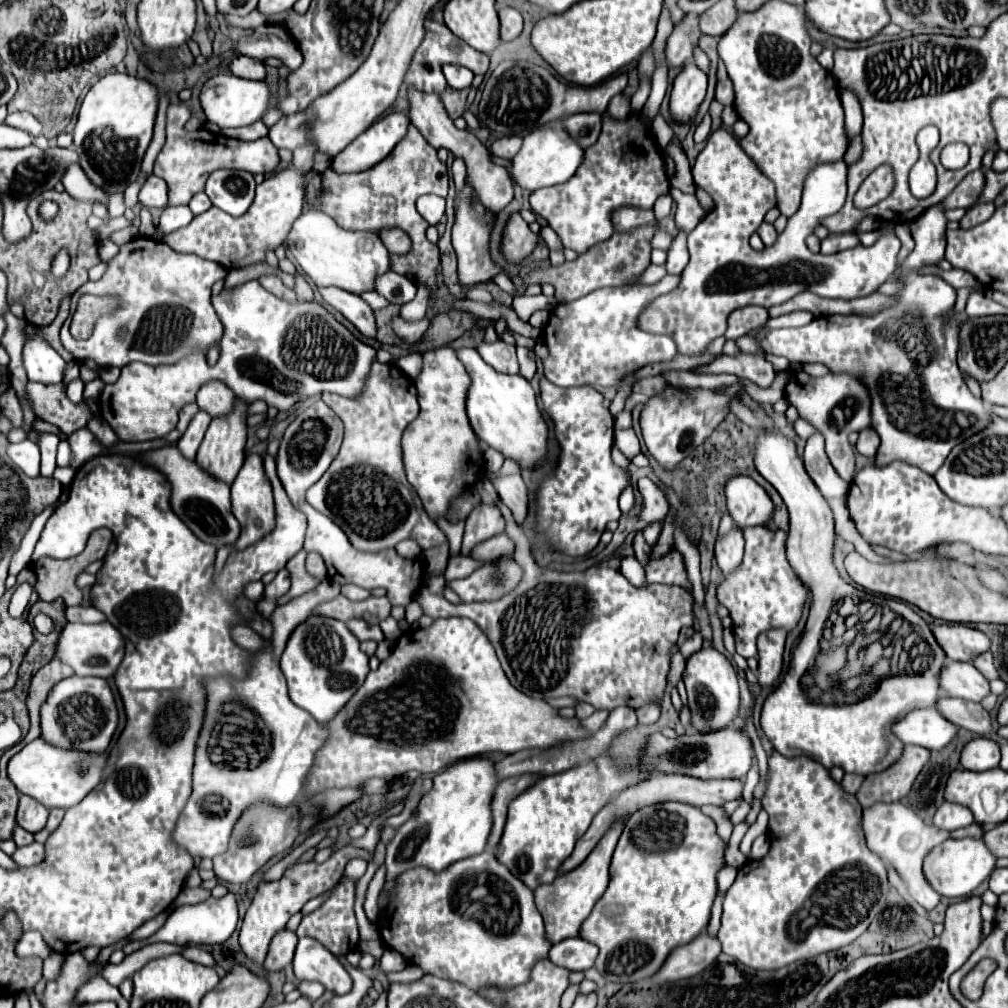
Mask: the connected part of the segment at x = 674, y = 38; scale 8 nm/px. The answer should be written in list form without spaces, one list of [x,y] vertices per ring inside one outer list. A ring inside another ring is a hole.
[[[688,14],[678,28],[668,38],[666,44],[666,60],[670,66],[680,68],[692,56],[692,48],[700,38],[698,30],[698,14]]]

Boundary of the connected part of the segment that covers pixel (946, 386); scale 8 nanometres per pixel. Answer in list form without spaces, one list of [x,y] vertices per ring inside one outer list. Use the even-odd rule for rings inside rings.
[[[932,206],[928,208],[922,216],[918,216],[912,224],[910,224],[910,230],[912,230],[912,238],[916,242],[914,250],[908,254],[908,258],[904,260],[904,264],[900,266],[900,276],[898,276],[898,282],[902,282],[902,290],[896,292],[892,298],[894,302],[898,302],[898,306],[890,306],[890,310],[880,310],[880,314],[872,314],[872,316],[858,316],[858,314],[832,314],[832,316],[820,316],[820,318],[814,318],[810,324],[806,326],[800,326],[800,328],[782,328],[782,330],[770,330],[770,334],[762,340],[762,350],[764,352],[770,352],[770,354],[776,354],[776,356],[784,356],[788,358],[790,362],[820,362],[824,364],[830,372],[842,372],[846,370],[846,374],[858,374],[858,378],[862,376],[866,382],[866,386],[870,386],[870,398],[872,398],[872,428],[878,432],[880,436],[880,448],[878,448],[878,454],[876,454],[876,466],[886,466],[890,462],[896,462],[896,460],[902,460],[910,466],[916,466],[920,470],[924,470],[926,474],[934,474],[946,460],[946,456],[950,454],[950,450],[964,438],[970,438],[972,434],[980,432],[982,428],[988,426],[990,422],[990,408],[982,402],[982,400],[976,400],[972,396],[972,392],[968,390],[960,370],[958,370],[958,364],[956,364],[956,352],[958,352],[958,326],[962,326],[962,318],[956,318],[954,322],[950,322],[950,326],[946,326],[946,322],[942,322],[942,314],[948,314],[950,310],[954,310],[954,302],[956,302],[956,290],[946,282],[942,280],[940,276],[936,274],[922,274],[920,268],[928,265],[935,265],[939,261],[944,259],[946,249],[946,218],[944,218],[944,208],[942,206]],[[916,382],[920,382],[920,390],[922,392],[916,392]]]

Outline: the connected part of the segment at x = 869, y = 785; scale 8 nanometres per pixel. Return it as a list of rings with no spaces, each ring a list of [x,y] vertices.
[[[904,746],[902,758],[898,758],[898,762],[894,762],[884,772],[866,776],[864,784],[856,792],[858,802],[866,808],[866,806],[872,806],[874,802],[902,800],[910,792],[916,776],[920,774],[920,770],[928,762],[928,758],[930,758],[930,752],[926,748]]]

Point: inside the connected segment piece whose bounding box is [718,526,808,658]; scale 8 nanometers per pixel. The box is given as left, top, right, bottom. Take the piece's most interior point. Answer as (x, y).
(765, 593)

